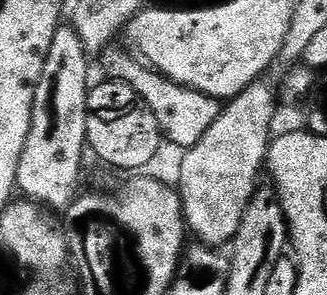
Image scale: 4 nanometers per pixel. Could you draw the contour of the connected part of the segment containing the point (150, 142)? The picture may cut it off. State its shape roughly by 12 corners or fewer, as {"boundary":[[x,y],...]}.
{"boundary":[[131,85],[88,95],[86,143],[114,169],[142,171],[164,145]]}

